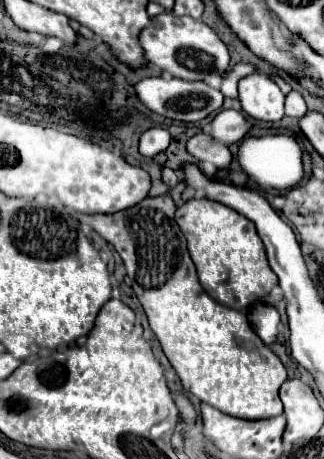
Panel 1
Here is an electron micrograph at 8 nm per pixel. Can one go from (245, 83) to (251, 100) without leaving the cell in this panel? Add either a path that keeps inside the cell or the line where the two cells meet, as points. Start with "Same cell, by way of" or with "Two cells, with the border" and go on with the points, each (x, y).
Same cell, by way of (252, 90)

